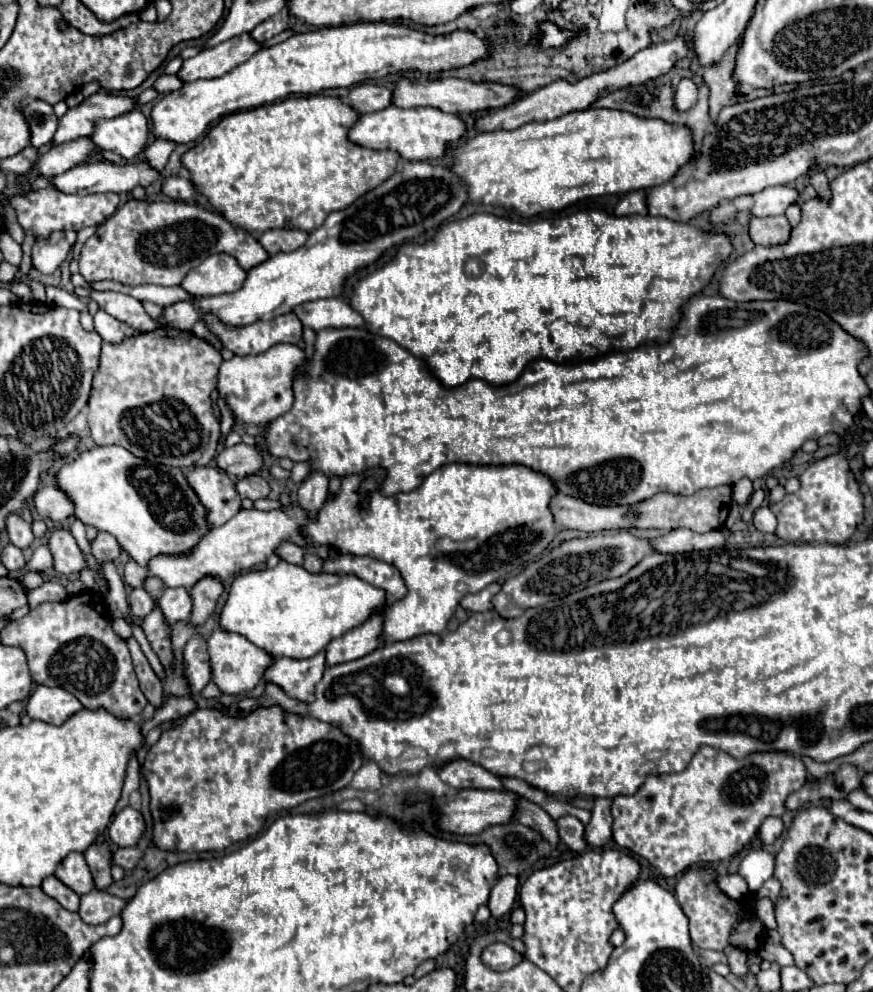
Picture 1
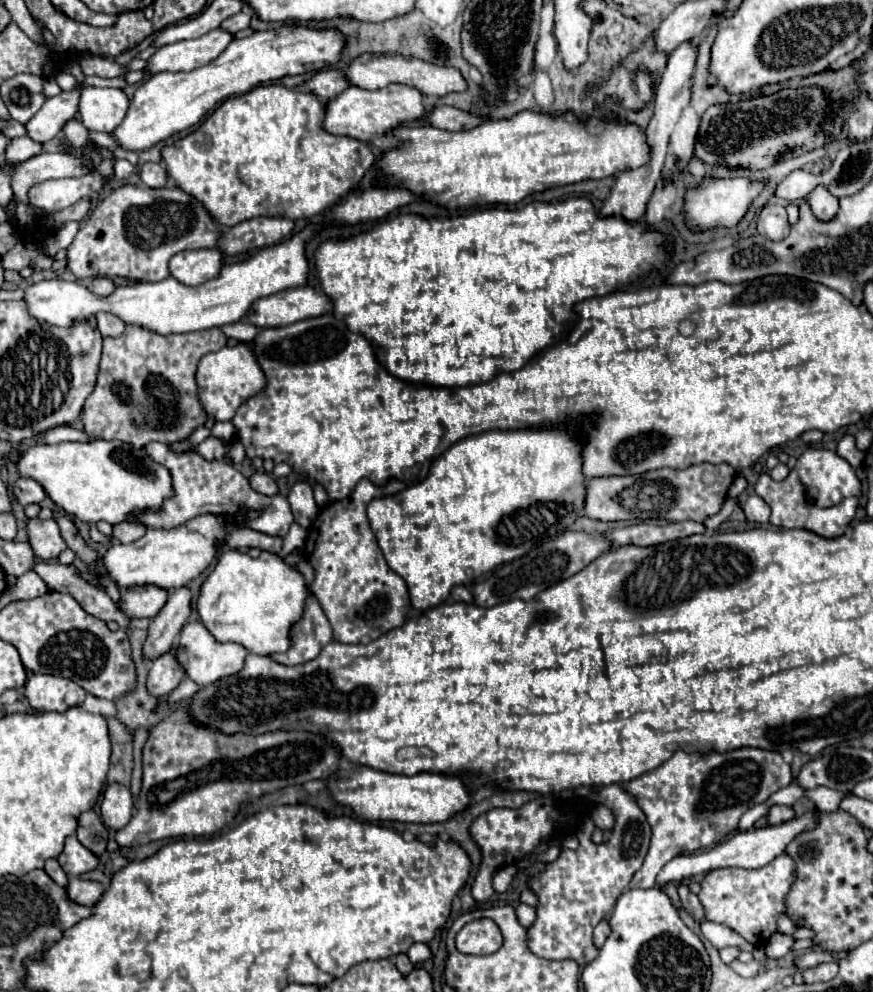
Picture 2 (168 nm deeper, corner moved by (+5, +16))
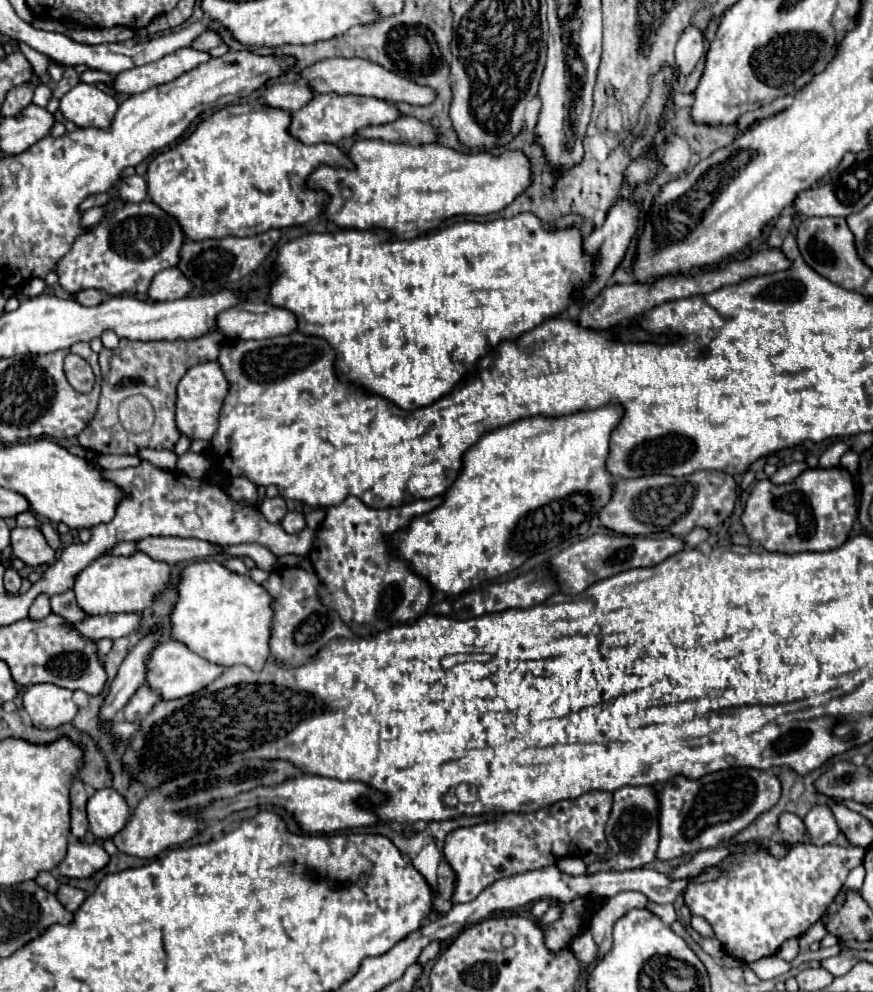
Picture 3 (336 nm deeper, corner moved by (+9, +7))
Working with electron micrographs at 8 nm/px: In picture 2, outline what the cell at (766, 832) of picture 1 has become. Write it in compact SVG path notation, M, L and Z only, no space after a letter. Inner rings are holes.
M770 806L768 824L782 824L794 818L794 810L790 806Z

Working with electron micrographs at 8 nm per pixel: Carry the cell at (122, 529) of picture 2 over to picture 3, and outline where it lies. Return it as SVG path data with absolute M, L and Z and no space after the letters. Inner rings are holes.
M146 537L146 541L138 541L138 549L144 551L154 561L178 563L178 561L196 561L208 555L220 555L222 549L198 539L178 539L178 537Z

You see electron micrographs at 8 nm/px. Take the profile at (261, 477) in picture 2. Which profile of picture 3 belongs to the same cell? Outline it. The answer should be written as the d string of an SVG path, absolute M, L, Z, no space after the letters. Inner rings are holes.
M282 497L264 499L264 503L260 505L260 513L266 517L266 521L280 523L284 519L284 515L288 513L288 507L286 507L286 501Z

